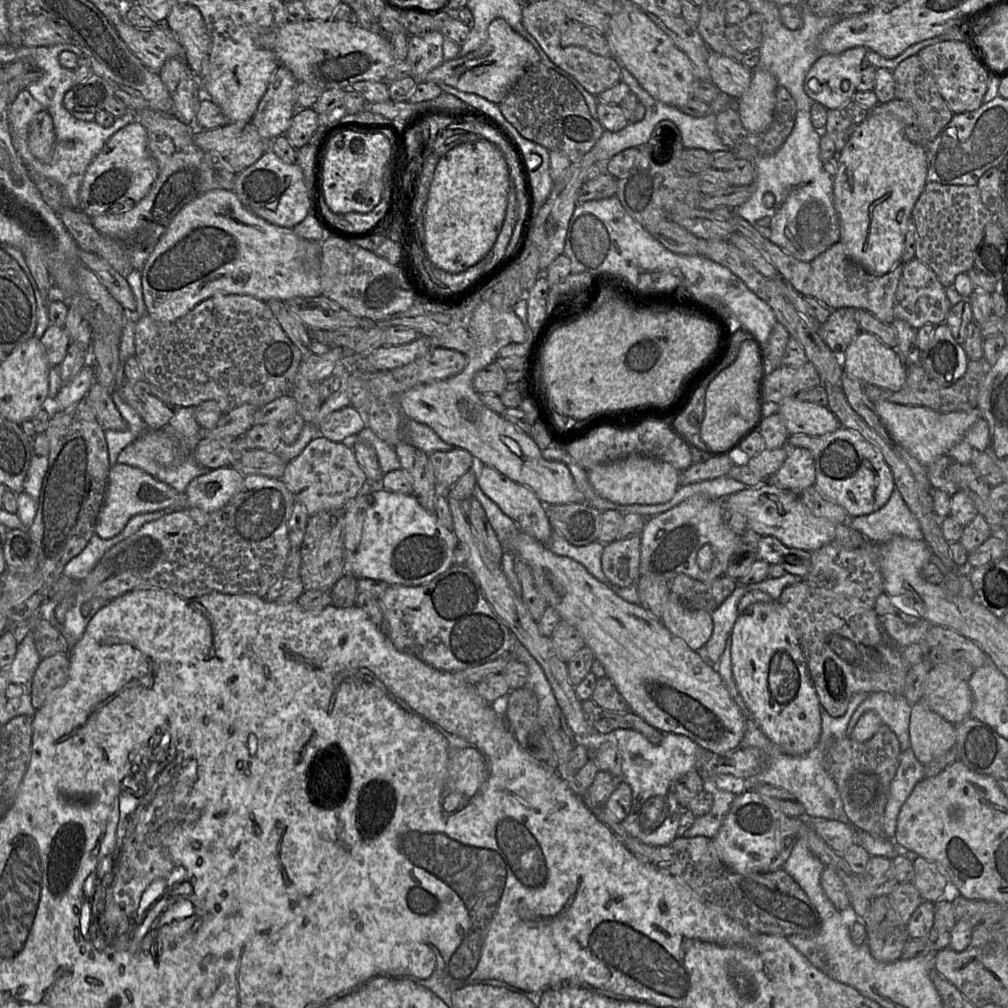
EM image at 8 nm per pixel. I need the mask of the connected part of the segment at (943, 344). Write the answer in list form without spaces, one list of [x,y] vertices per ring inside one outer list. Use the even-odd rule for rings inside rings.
[[[943,323],[935,326],[928,347],[920,352],[919,364],[936,382],[951,385],[966,373],[968,362],[964,348]]]

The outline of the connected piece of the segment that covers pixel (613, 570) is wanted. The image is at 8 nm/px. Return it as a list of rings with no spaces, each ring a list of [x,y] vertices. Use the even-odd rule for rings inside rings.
[[[641,535],[605,544],[601,566],[608,584],[629,587],[636,583],[640,572]]]

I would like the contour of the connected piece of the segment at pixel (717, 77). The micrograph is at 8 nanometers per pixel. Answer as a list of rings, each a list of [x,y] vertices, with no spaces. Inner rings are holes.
[[[711,51],[707,63],[710,69],[710,81],[720,91],[739,99],[748,90],[752,70],[741,62]]]

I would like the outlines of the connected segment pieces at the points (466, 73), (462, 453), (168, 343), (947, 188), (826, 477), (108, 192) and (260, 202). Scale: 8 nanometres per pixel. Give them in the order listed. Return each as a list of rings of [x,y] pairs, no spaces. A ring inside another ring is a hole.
[[[497,18],[490,23],[488,38],[479,49],[466,56],[444,61],[426,75],[425,82],[450,86],[500,104],[521,78],[526,68],[540,62],[540,59],[539,53],[531,43],[515,32],[506,21]]]
[[[453,447],[449,451],[435,451],[429,454],[429,459],[437,481],[437,496],[445,495],[453,484],[473,466],[474,457],[466,450]]]
[[[216,294],[197,304],[183,317],[173,322],[161,322],[144,313],[137,321],[134,329],[135,354],[142,372],[144,381],[156,387],[165,395],[165,402],[173,409],[175,407],[196,407],[205,401],[215,401],[222,413],[226,413],[238,406],[249,404],[261,408],[270,402],[284,395],[292,393],[295,384],[299,364],[302,360],[302,353],[299,348],[290,340],[279,322],[273,315],[266,302],[246,295],[238,294]]]
[[[928,181],[910,217],[916,227],[915,258],[925,263],[945,288],[952,286],[958,274],[967,273],[973,267],[976,248],[991,219],[977,185]]]
[[[840,426],[836,431],[819,437],[790,435],[786,446],[810,450],[815,465],[814,486],[827,499],[840,505],[849,517],[879,510],[896,489],[892,471],[880,450],[856,431]]]
[[[133,119],[116,131],[88,166],[80,187],[80,211],[88,217],[118,215],[132,209],[148,193],[157,165],[147,147],[146,131]]]
[[[265,152],[254,164],[236,174],[232,191],[246,209],[273,225],[292,229],[307,215],[314,213],[310,193],[299,165],[282,161],[273,152]]]

